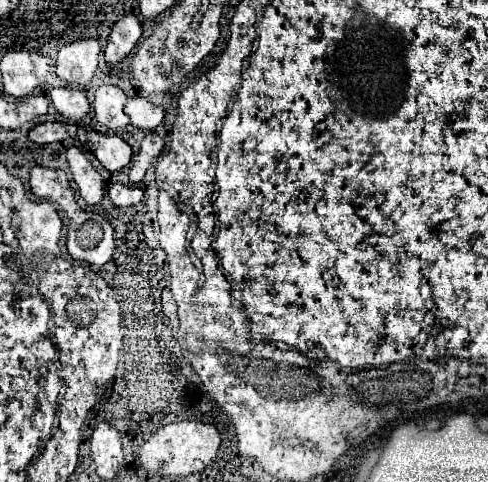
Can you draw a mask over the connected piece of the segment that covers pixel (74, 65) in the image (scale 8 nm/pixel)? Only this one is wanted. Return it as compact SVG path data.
M97 38L69 42L57 52L55 72L61 80L73 86L85 86L95 76L99 54L101 54L101 42Z

